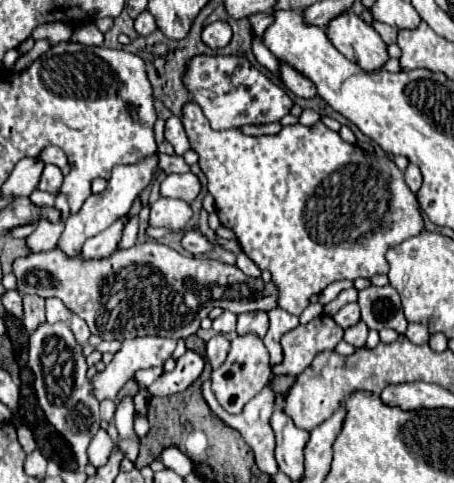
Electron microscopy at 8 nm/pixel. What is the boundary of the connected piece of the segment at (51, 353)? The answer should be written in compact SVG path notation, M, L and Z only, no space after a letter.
M46 323L46 325L40 325L30 335L28 351L30 351L28 365L36 375L34 389L36 389L40 407L46 419L56 427L56 431L62 433L64 439L72 445L78 465L86 467L88 465L86 449L90 439L100 429L100 415L98 415L98 399L92 395L92 385L86 377L88 365L82 353L82 345L74 339L68 325Z

